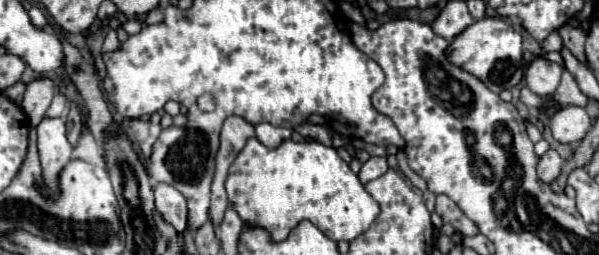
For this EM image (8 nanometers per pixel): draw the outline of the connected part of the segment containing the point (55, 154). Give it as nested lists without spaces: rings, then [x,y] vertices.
[[[43,117],[43,121],[37,125],[37,137],[43,179],[51,191],[57,191],[57,175],[71,161],[73,153],[73,147],[67,139],[65,119]]]

